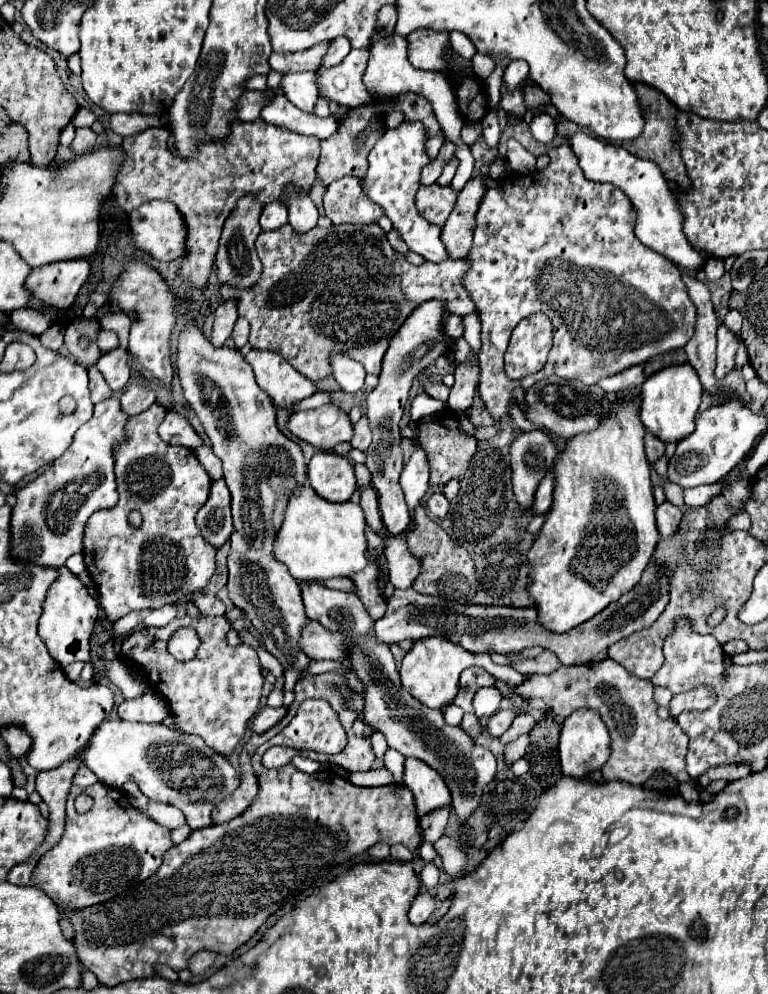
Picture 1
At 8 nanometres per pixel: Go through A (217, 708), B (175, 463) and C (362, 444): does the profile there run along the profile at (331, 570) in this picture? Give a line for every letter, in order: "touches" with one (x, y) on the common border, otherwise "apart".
A: apart
B: apart
C: apart

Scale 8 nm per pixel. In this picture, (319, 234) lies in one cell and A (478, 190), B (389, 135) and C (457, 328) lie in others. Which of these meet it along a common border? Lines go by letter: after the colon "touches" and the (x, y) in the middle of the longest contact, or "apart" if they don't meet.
A: touches (458, 259)
B: touches (438, 263)
C: touches (455, 314)

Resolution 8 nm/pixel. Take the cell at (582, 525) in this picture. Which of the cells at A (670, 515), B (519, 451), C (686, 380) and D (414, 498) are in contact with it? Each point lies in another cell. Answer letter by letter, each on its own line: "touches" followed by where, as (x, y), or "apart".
A: touches (655, 522)
B: touches (557, 459)
C: touches (640, 419)
D: apart

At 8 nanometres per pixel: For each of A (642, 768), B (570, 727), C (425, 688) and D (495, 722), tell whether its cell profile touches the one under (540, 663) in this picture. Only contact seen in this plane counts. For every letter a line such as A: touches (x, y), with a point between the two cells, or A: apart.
A: touches (546, 674)
B: apart
C: touches (517, 671)
D: apart

